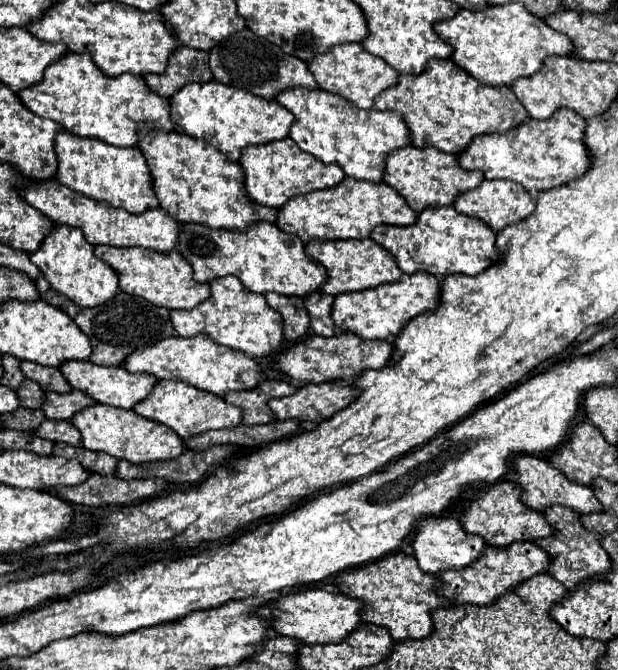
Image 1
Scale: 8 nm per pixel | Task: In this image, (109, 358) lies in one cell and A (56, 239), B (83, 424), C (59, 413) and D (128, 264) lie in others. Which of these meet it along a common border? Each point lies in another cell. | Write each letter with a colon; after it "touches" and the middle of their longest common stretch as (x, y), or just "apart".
A: touches (102, 303)
B: apart
C: apart
D: touches (146, 299)

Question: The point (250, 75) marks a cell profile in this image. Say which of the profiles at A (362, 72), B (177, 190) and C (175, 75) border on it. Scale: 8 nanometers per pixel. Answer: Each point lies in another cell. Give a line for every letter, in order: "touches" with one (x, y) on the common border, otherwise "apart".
A: touches (313, 75)
B: apart
C: touches (209, 65)

